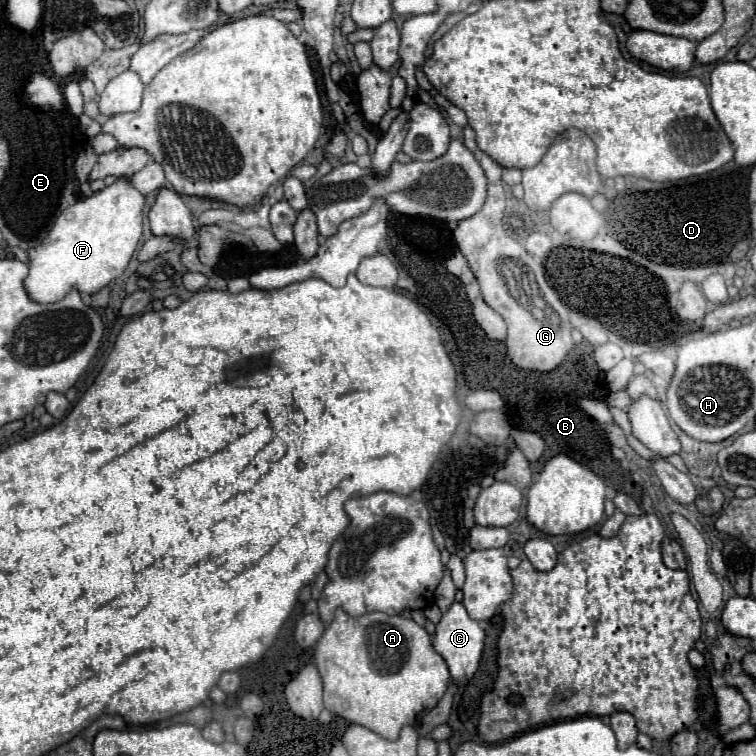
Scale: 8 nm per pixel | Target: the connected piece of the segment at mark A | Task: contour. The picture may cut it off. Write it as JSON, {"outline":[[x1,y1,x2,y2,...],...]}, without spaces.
{"outline":[[337,608,333,622,325,628,315,646,315,666,323,678,325,708,331,714,345,718,351,724,365,726,387,740,397,740,403,726,417,726,421,716,437,706,449,684,449,668,443,656,433,648,429,632,411,618,389,616,383,612,349,616]]}

